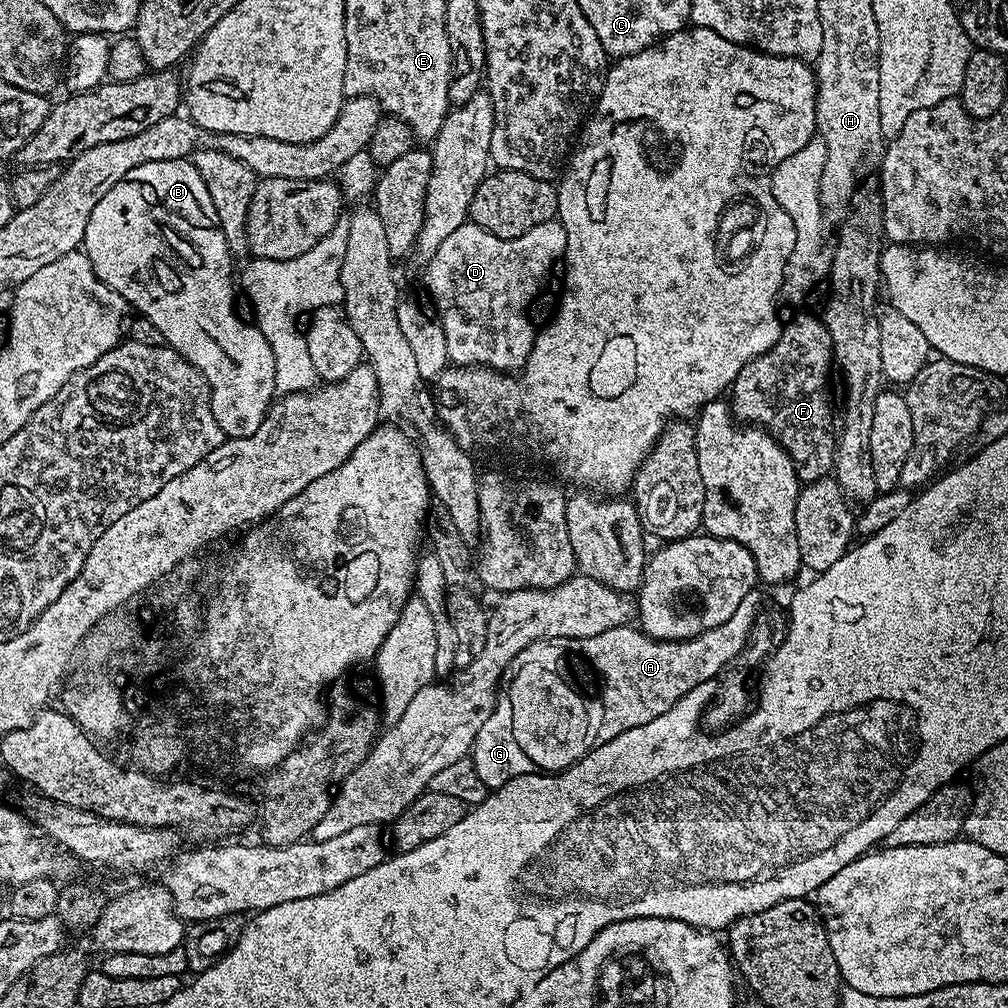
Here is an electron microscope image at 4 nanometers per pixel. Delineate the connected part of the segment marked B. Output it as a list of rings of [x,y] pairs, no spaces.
[[[185,158],[166,162],[146,162],[142,166],[134,166],[134,170],[130,170],[130,174],[126,174],[118,183],[110,186],[110,190],[106,190],[106,194],[102,194],[98,206],[94,206],[94,210],[90,214],[90,222],[86,222],[82,251],[88,255],[88,261],[96,277],[106,286],[110,286],[110,290],[117,292],[123,298],[125,305],[133,304],[137,308],[135,311],[155,326],[161,341],[204,375],[204,381],[208,384],[208,392],[212,395],[214,422],[218,422],[225,437],[230,440],[250,438],[250,434],[254,434],[258,430],[258,426],[262,426],[262,422],[268,416],[274,403],[274,397],[277,395],[274,350],[270,348],[270,342],[260,333],[260,329],[256,327],[255,323],[248,321],[247,324],[236,313],[236,300],[232,297],[234,272],[232,276],[232,268],[228,265],[228,259],[230,259],[228,243],[222,230],[217,226],[216,211],[210,202],[210,190],[206,190],[206,182],[202,182],[202,174],[198,174],[195,163],[191,159]]]

